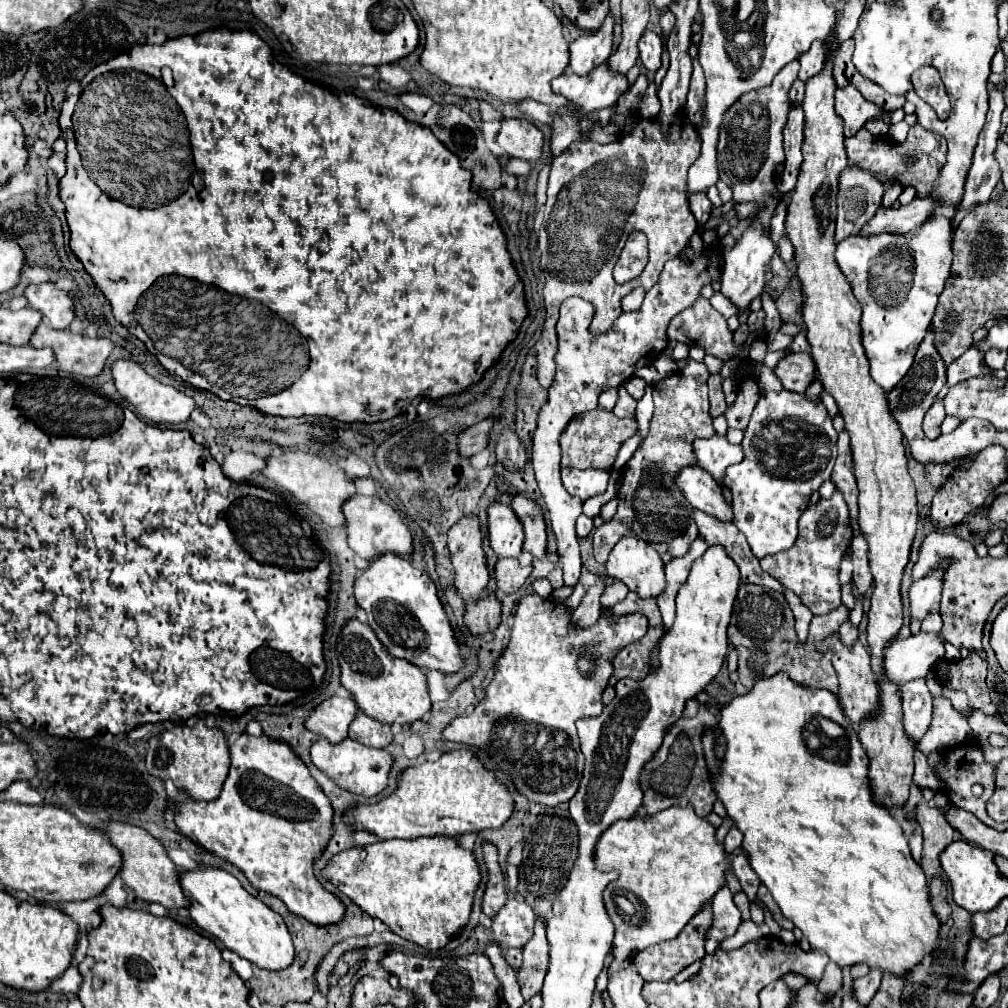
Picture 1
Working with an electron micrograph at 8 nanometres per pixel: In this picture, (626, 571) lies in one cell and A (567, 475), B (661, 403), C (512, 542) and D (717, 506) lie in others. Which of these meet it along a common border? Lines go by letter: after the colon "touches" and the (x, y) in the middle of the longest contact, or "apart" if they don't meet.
A: apart
B: touches (616, 543)
C: apart
D: apart

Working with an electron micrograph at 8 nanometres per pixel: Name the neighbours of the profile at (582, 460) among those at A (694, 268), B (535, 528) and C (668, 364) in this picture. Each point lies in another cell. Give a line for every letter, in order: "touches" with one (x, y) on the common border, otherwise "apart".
A: touches (565, 428)
B: apart
C: apart

